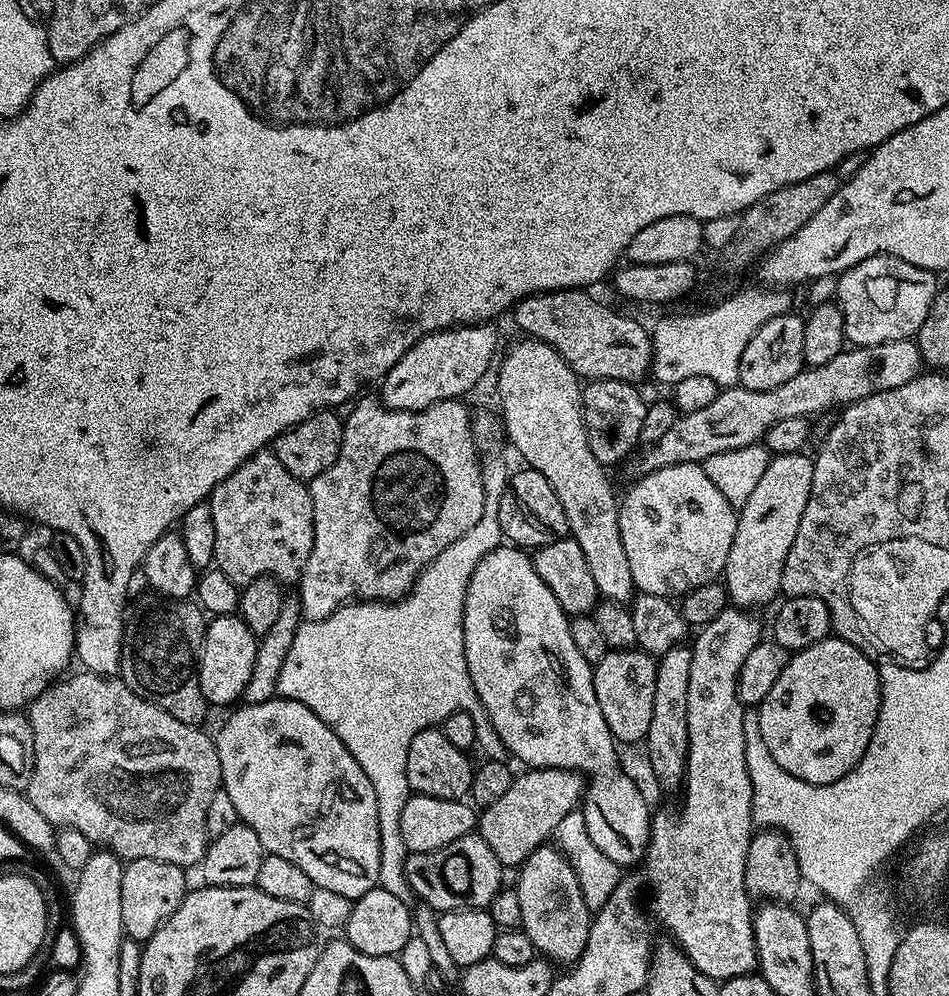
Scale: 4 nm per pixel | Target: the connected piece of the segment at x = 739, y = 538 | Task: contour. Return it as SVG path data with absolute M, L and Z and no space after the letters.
M804 452L776 454L766 466L766 474L754 486L754 494L746 498L736 518L734 546L722 573L728 583L728 596L733 605L745 610L756 610L759 604L768 604L780 592L786 554L798 534L798 522L806 510L814 482L814 460Z

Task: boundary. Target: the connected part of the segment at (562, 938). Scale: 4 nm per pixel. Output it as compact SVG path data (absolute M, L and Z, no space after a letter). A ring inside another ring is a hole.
M541 846L526 857L517 872L520 873L516 876L514 887L522 909L520 928L528 935L530 942L534 942L541 957L556 966L575 965L582 950L586 950L594 912L582 894L574 866L559 848Z

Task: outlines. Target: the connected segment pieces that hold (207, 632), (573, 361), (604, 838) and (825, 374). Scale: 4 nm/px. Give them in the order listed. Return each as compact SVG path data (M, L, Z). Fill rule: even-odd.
M239 615L213 616L207 621L204 630L204 646L200 649L198 663L200 666L200 685L202 694L209 705L232 704L243 697L244 687L250 682L254 670L254 654L258 637L246 626Z
M556 288L552 292L535 292L533 296L524 296L517 300L510 316L516 319L525 337L544 340L557 354L576 371L581 378L594 380L627 380L640 382L649 375L652 366L652 332L644 329L632 316L623 316L615 312L608 304L595 300L591 291L584 288Z
M501 546L488 552L468 579L464 599L464 645L470 680L494 730L498 730L498 738L502 738L515 759L517 756L529 769L565 768L586 778L582 811L590 840L610 862L636 866L643 860L652 836L648 800L620 769L620 756L616 753L618 742L610 734L606 718L602 718L598 698L594 698L593 665L578 654L578 646L574 646L574 638L570 638L569 619L550 586L538 578L538 570L534 570L532 557L525 549Z
M915 339L891 340L869 348L849 347L839 352L833 360L817 368L805 367L790 382L774 390L755 392L749 388L733 386L717 393L714 402L703 410L683 413L670 430L651 447L650 452L640 457L637 464L639 475L670 465L703 463L714 454L763 441L768 432L782 418L799 416L815 417L815 412L824 412L835 404L847 406L870 394L894 390L906 386L915 376L921 375L920 347Z

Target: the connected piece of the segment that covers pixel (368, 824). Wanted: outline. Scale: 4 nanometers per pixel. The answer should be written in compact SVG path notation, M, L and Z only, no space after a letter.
M273 698L261 704L245 703L243 707L237 707L235 709L237 712L221 726L220 733L215 733L214 736L218 750L218 762L222 766L220 783L223 792L230 794L241 821L248 824L250 830L254 830L258 834L267 855L281 856L294 862L300 867L302 874L306 874L306 878L310 878L317 888L334 890L334 894L342 894L353 902L359 900L371 888L377 887L378 866L380 865L378 802L374 798L374 786L370 786L370 778L366 778L366 774L362 774L362 766L358 766L358 762L354 762L354 754L350 754L350 750L346 750L346 746L342 746L342 738L338 738L338 734L334 734L334 730L330 730L330 726L326 726L326 722L322 722L322 718L318 718L318 714L314 714L314 710L302 706L302 702Z

